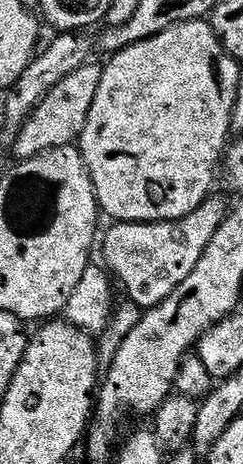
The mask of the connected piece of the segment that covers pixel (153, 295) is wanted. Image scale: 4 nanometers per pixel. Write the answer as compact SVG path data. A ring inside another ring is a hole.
M210 195L209 199L189 216L181 220L168 220L158 224L126 224L117 222L105 236L105 260L108 271L115 277L116 283L125 287L130 301L142 310L159 306L171 293L195 270L199 258L203 258L203 250L207 250L207 242L215 238L215 230L225 220L227 204Z

